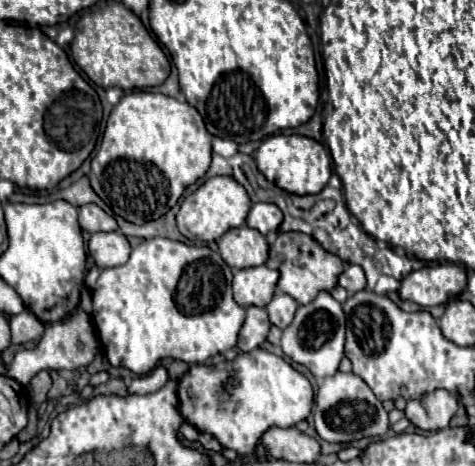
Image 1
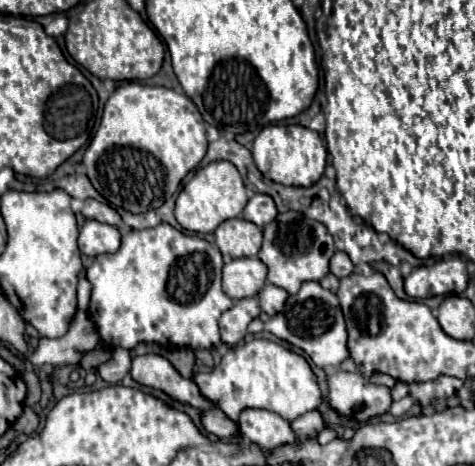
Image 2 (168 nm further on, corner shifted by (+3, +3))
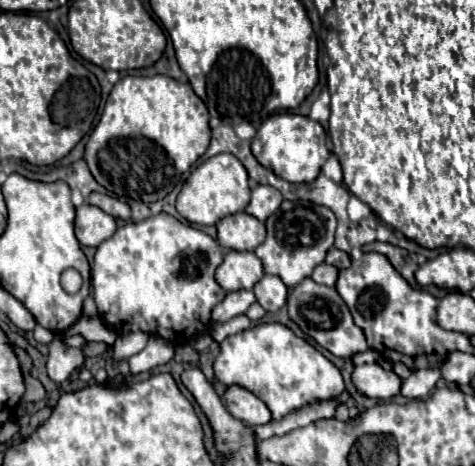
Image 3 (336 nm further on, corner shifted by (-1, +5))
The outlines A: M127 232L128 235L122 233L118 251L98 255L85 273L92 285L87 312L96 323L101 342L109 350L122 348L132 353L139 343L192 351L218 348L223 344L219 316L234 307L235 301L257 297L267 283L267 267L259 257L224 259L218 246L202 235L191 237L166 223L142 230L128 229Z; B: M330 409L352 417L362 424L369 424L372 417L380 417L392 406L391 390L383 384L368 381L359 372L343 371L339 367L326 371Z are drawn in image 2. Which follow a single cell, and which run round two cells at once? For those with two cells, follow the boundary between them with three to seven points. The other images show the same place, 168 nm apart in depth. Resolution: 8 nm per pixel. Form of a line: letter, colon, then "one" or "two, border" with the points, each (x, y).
A: two, border (226, 259), (221, 271), (221, 289), (234, 302)
B: one

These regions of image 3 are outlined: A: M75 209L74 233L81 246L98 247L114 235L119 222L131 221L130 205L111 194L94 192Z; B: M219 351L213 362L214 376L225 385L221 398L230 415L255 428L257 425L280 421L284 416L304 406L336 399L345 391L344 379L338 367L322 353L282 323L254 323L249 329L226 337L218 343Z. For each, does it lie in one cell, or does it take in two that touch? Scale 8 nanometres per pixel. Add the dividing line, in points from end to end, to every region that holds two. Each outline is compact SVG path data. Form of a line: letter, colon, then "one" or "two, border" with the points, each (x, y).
A: two, border (86, 201), (98, 206), (113, 216), (118, 222)
B: two, border (225, 386), (235, 383), (253, 392), (267, 406), (270, 417), (273, 420)

